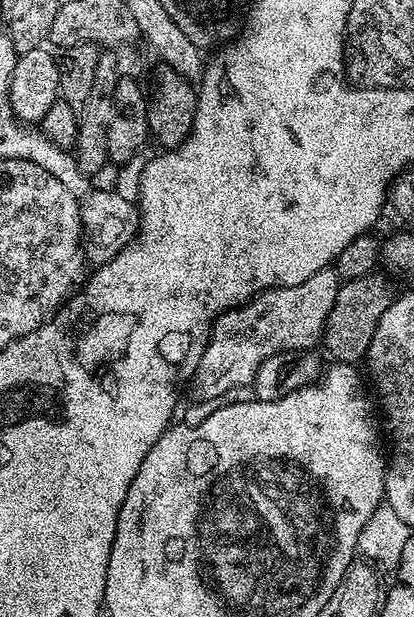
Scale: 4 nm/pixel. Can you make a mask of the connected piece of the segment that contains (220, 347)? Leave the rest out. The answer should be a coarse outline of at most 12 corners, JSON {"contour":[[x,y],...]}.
{"contour":[[333,268],[218,316],[188,389],[217,402],[277,353],[314,349]]}

